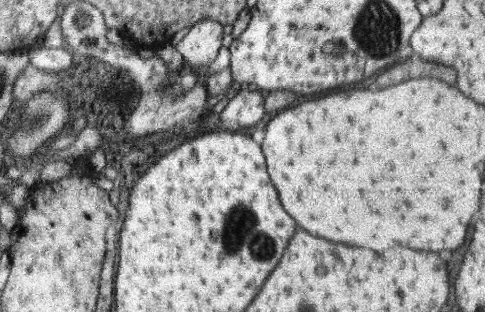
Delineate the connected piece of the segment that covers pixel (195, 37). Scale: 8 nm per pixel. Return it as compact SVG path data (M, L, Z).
M201 20L184 36L175 48L184 57L188 69L197 73L200 68L210 65L222 47L224 28L215 20Z

